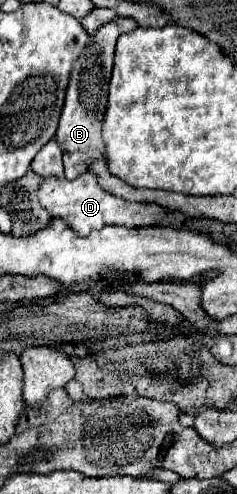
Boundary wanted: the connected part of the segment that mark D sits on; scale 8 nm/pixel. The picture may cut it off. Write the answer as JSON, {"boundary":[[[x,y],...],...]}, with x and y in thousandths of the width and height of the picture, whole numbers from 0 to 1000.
{"boundary":[[[359,348],[316,364],[283,360],[190,360],[165,381],[165,409],[207,429],[215,441],[266,441],[283,457],[300,457],[333,474],[376,474],[384,466],[418,466],[443,453],[502,453],[502,457],[637,457],[662,453],[696,433],[705,421],[637,409],[536,409],[468,389],[443,389],[392,356],[392,348]]]}

